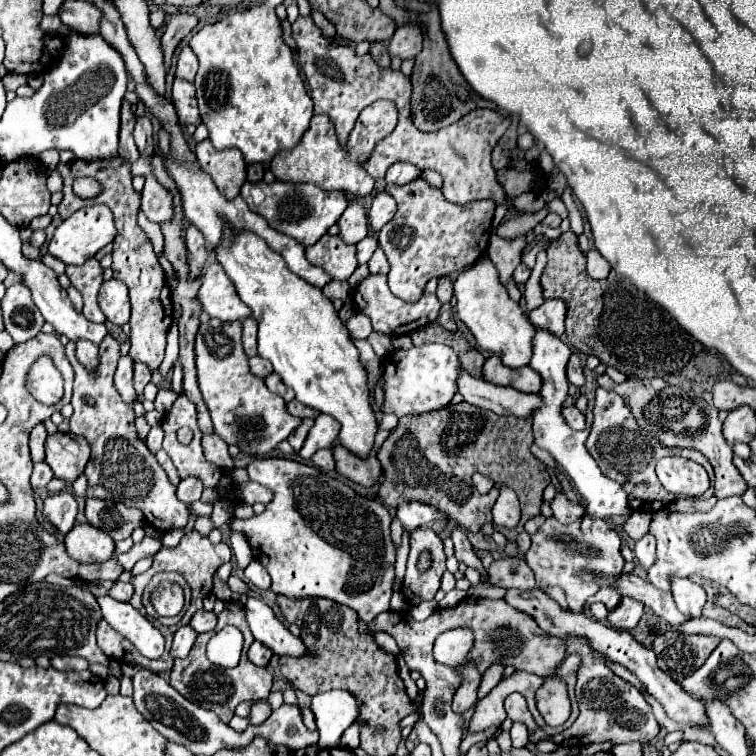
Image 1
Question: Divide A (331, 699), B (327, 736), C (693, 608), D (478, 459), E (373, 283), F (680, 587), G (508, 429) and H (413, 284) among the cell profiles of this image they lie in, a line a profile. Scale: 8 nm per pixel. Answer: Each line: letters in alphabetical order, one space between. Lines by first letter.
A B
C F
D G
E
H

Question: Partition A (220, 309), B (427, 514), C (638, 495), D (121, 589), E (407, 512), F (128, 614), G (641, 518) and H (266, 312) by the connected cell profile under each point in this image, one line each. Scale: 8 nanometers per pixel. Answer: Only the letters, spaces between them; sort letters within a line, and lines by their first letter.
A
B E
C
D
F
G
H

